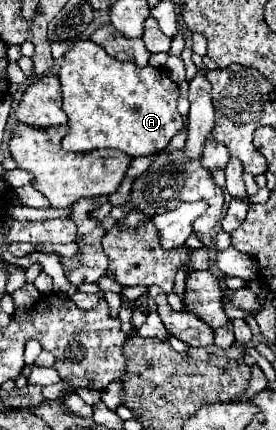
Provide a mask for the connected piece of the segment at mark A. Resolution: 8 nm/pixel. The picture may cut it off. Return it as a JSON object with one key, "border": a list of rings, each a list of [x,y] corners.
{"border":[[[91,40],[77,42],[63,56],[59,80],[63,112],[69,118],[69,132],[61,140],[67,152],[117,148],[131,158],[149,156],[167,148],[171,138],[185,126],[177,110],[179,88],[165,68],[137,68],[131,62],[117,62]]]}

